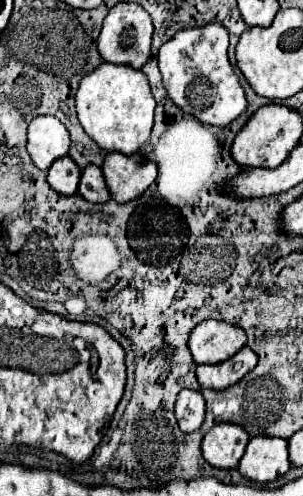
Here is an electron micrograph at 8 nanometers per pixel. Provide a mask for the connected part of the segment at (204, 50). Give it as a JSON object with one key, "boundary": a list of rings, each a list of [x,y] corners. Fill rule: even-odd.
{"boundary":[[[207,23],[205,27],[175,33],[175,37],[159,49],[159,71],[171,101],[201,123],[217,127],[233,123],[247,109],[245,91],[227,59],[227,45],[227,29],[219,23]]]}

